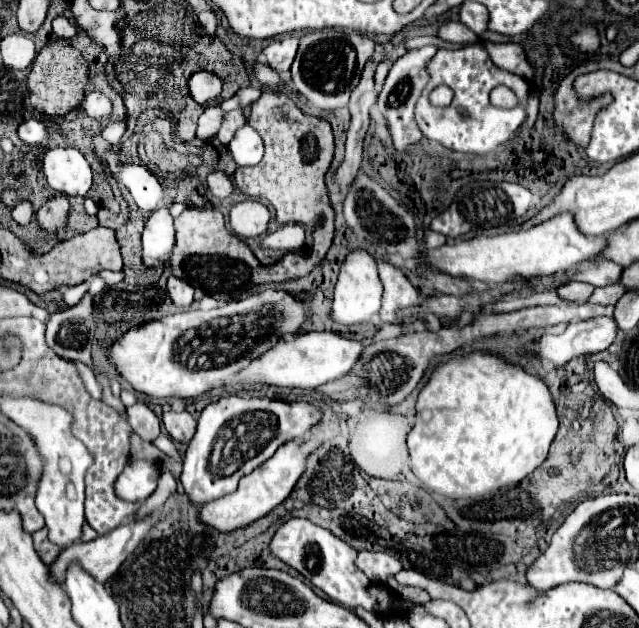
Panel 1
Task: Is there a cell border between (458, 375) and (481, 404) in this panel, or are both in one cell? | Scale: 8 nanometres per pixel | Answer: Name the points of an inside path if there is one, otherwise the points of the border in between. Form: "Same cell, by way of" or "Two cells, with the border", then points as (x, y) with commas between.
Same cell, by way of (472, 390)

